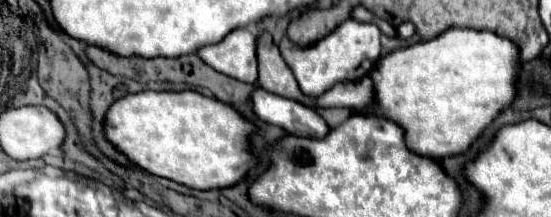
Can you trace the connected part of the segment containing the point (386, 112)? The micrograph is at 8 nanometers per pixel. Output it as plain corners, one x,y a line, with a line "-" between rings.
450,27
430,41
414,43
406,49
396,49
394,53
380,59
380,67
372,71
376,89
376,111
384,117
398,121
406,131
406,145
420,155
432,159
454,157
466,153
472,143
484,133
484,129
508,109
518,95
518,79
522,73
518,45
504,39
492,31
460,29

